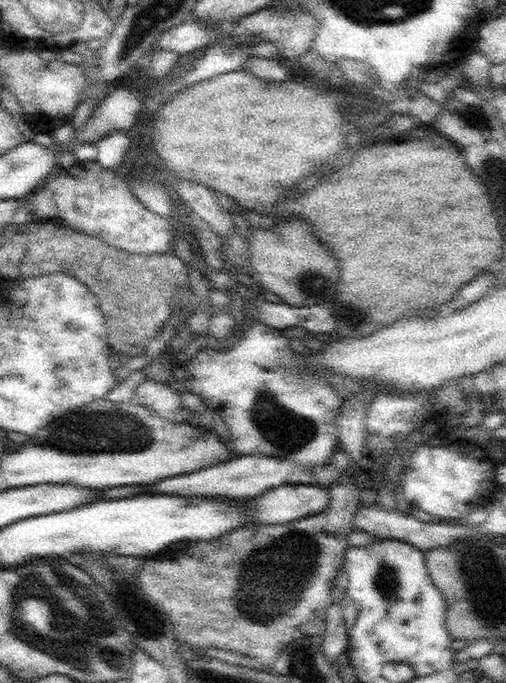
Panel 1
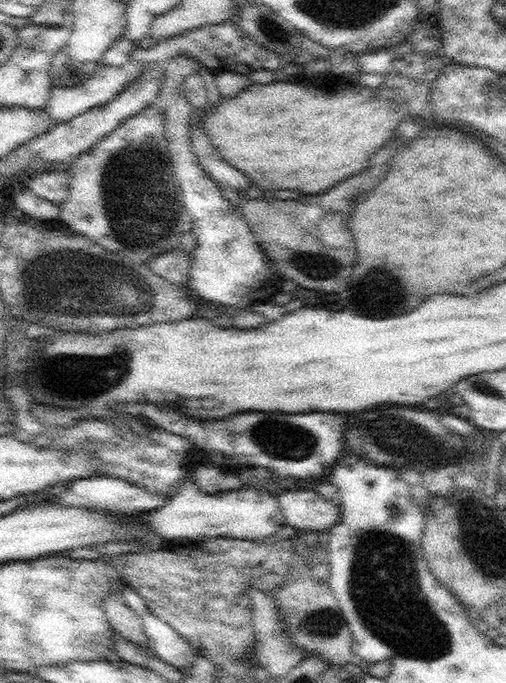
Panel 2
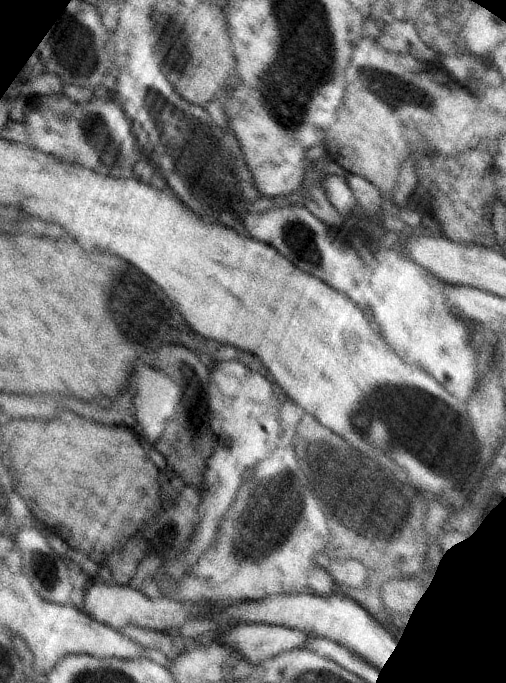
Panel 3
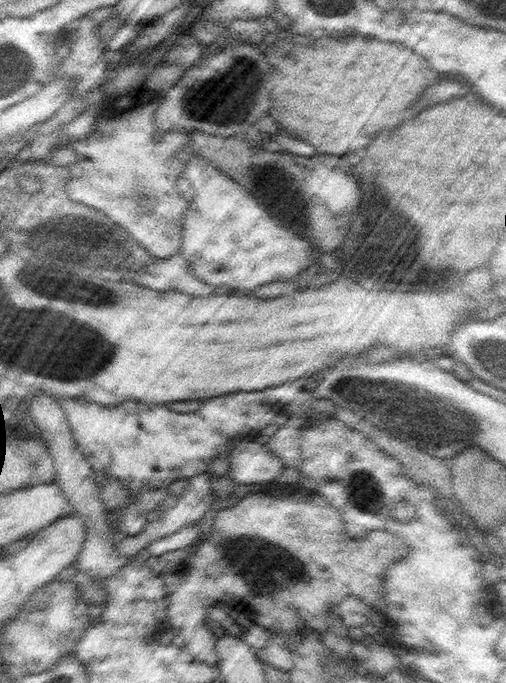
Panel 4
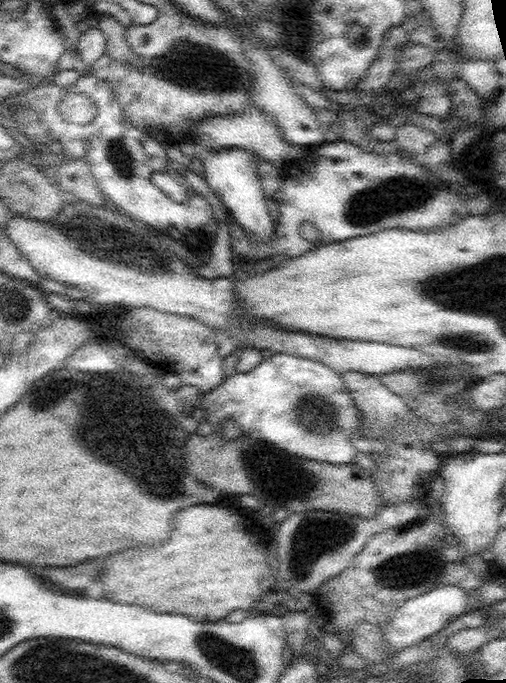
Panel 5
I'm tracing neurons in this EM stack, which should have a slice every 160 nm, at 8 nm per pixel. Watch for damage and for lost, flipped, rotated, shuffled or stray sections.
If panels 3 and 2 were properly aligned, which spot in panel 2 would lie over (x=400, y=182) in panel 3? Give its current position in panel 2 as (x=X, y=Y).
(x=234, y=558)

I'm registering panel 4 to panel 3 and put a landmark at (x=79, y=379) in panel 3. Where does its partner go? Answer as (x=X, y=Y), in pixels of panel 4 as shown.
(x=386, y=159)

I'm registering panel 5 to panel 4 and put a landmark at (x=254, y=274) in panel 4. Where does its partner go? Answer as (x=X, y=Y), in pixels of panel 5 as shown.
(x=269, y=377)

